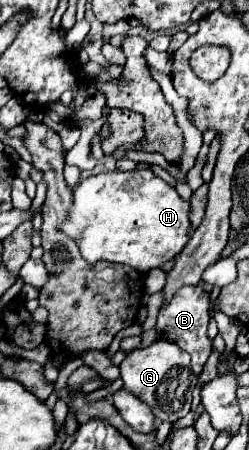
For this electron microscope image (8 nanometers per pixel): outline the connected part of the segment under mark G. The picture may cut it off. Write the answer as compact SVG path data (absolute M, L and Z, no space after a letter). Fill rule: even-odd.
M154 341L150 347L134 349L126 355L120 363L120 379L124 381L124 389L136 395L140 401L148 403L152 413L160 421L176 421L190 411L192 405L192 391L198 383L198 375L192 375L190 355L168 341Z

